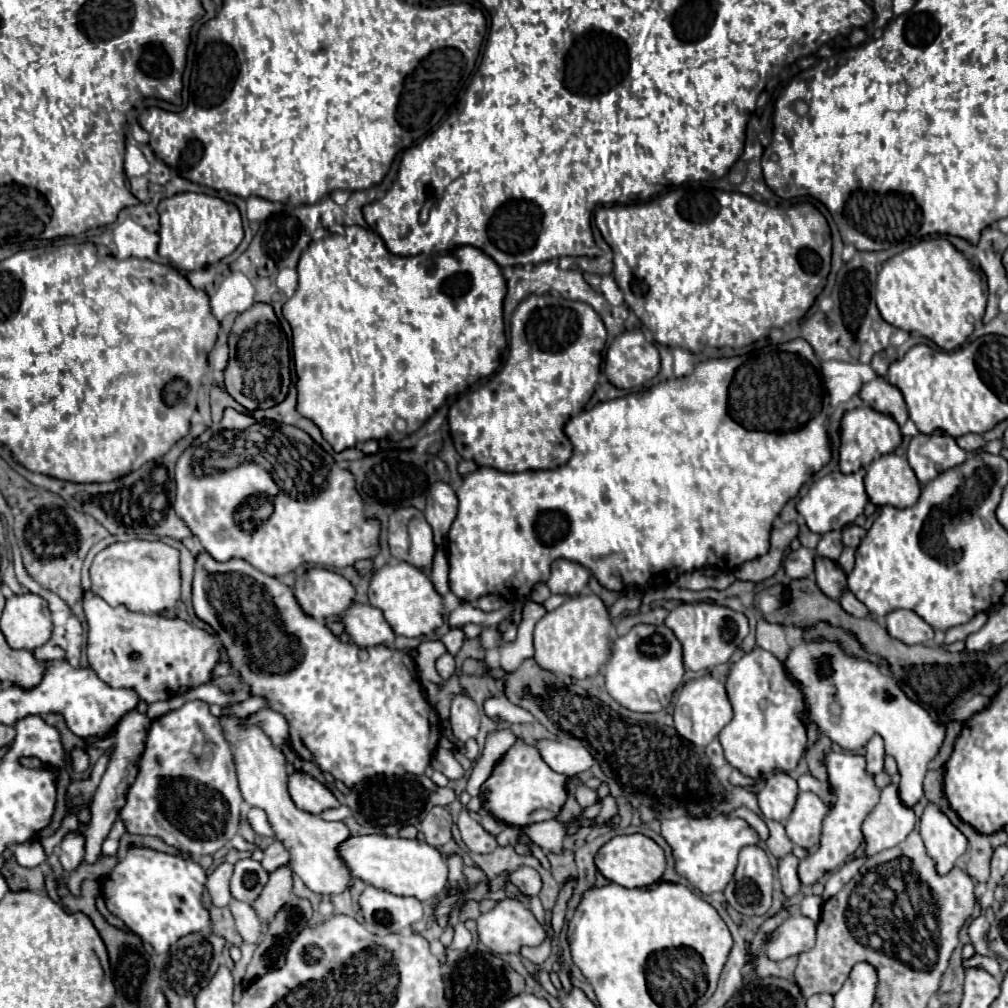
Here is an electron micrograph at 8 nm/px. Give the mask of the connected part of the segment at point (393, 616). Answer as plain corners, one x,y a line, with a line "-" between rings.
407,562
387,564
381,570
373,572
371,584
369,584
369,602
371,606
383,610
387,622
395,630
395,634
417,638
427,636
433,630
437,630
445,618
441,614
443,610
443,596
435,590
429,574
417,566
411,566

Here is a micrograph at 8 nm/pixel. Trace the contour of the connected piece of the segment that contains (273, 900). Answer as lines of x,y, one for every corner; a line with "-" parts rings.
281,866
275,872
271,872
267,886
259,894
259,898
251,904
253,910
257,912
257,916
267,922
273,920
273,916
279,912
279,908
291,900
291,896
293,896
291,888
293,888
293,878
291,878
289,866

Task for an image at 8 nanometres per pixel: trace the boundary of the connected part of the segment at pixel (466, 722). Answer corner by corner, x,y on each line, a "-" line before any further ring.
457,694
451,702
451,714
449,714
449,724
457,740
465,742
467,738
475,738
479,732
479,710
477,704
465,696

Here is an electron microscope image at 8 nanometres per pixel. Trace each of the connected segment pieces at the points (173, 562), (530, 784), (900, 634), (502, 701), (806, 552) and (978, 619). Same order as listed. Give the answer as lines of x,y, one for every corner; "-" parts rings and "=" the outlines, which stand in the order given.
161,540
115,542
95,556
89,578
91,592
103,598
109,606
125,606
127,610
141,614
159,614
179,602
179,552
=
521,738
499,758
499,762
493,766
489,778
481,786
481,802
483,808
497,818
499,822
515,828
523,828
535,822
551,820
559,814
567,800
567,788
565,788
567,776
553,772
541,758
539,750
=
891,610
885,618
887,630
893,638
903,638
903,642
923,642
929,644
933,640
933,628
911,610
=
493,680
491,682
491,698
485,702
485,714
489,718
501,718
509,724
515,724
515,722
535,722
537,718
523,710
521,706
515,706
511,702
507,702
507,698
503,698
503,682
499,680
=
801,546
799,550
793,550
785,558
783,566
791,578
807,578
809,574
813,574
813,560
815,560
813,550
=
979,612
971,622
967,622
967,624
961,624
961,626
955,626
955,628
947,630
945,644
953,644
953,642
957,642
957,640
965,640
969,634
977,632
985,622
987,622
987,614
985,614
985,612

